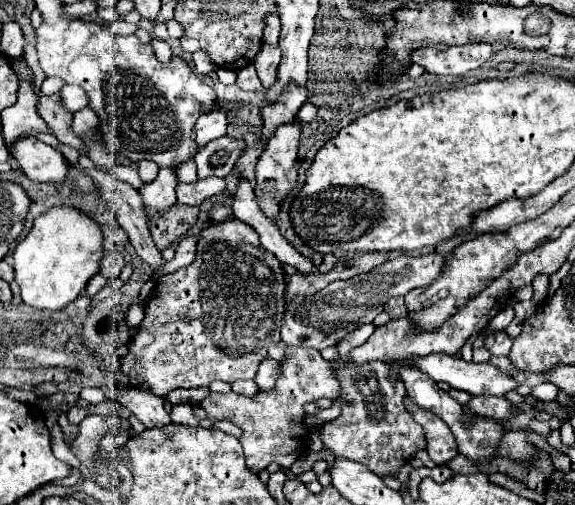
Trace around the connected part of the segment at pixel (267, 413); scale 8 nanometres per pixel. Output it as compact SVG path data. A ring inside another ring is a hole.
M286 350L286 360L282 364L282 376L276 388L260 392L258 396L246 398L240 394L216 394L210 392L202 400L202 408L208 418L230 420L242 428L240 442L244 446L246 466L250 472L258 474L268 468L268 464L294 464L308 450L310 432L304 430L304 404L320 398L336 400L340 396L340 384L336 380L336 368L332 362L324 360L318 350Z

